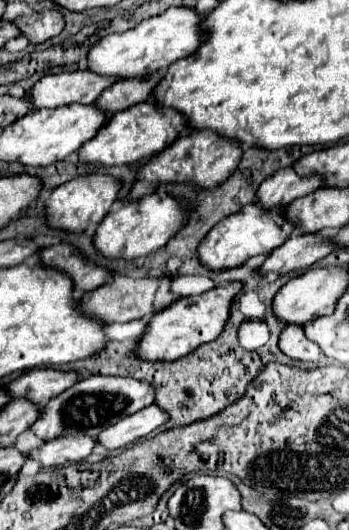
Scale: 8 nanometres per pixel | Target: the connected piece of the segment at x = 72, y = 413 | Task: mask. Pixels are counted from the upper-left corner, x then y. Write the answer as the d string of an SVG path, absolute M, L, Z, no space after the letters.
M88 375L70 389L62 391L40 407L40 415L30 431L42 441L50 441L60 435L84 433L96 437L102 429L114 425L116 421L148 407L154 403L154 389L150 383L132 379L132 377L110 377L110 375Z

